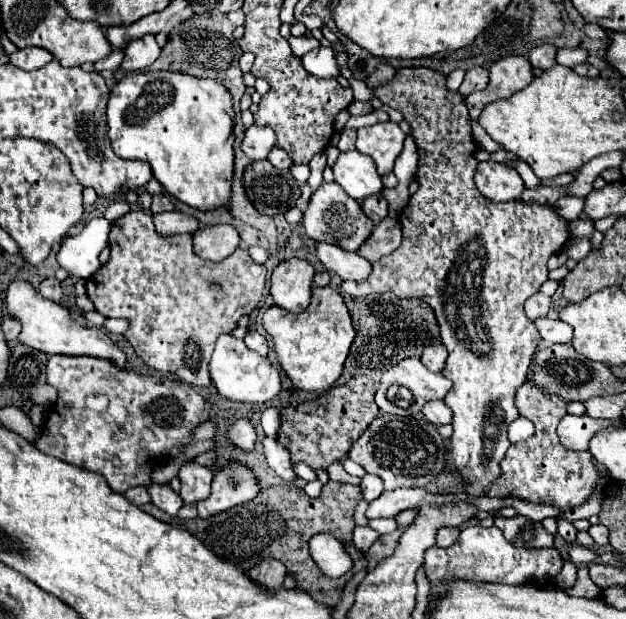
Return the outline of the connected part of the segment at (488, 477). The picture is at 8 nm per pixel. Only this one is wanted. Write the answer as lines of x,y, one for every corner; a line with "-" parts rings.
426,67
398,69
394,79
372,89
372,93
384,105
400,111
410,123
420,155
416,175
420,189
410,197
400,215
404,233
402,245
388,257
376,261
366,281
344,281
342,291
352,297
385,292
406,299
418,297
434,309
442,343
448,349
448,361
442,373
454,383
444,399
452,409
454,427
446,445
446,465
454,471
458,485
462,485
470,497
482,497
500,477
500,461
510,447
506,431
518,417
514,395
526,381
532,355
538,351
542,341
534,325
530,325
530,319
524,315
524,303
548,279
546,261
564,247
570,235
566,221
548,205
524,205
520,201
494,203
486,201
478,189
474,189
472,175
478,165
474,159
478,145
472,137
466,99
460,93
446,89
446,77
442,73

